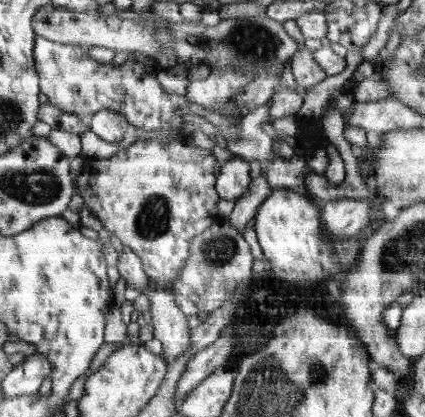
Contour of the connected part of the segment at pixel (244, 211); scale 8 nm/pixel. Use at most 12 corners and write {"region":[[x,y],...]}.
{"region":[[261,169],[227,217],[241,233],[273,191]]}

